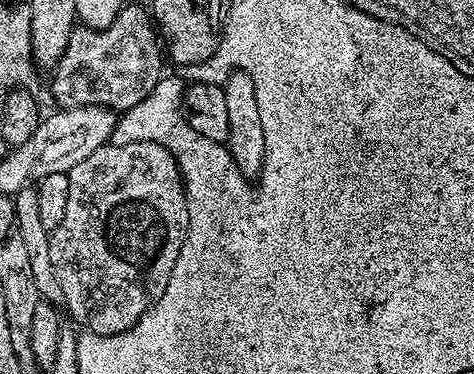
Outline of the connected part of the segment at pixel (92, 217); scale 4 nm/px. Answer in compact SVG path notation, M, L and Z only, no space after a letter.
M140 141L139 143L112 143L99 147L99 151L87 155L83 163L75 163L73 170L69 172L69 195L67 197L67 215L63 215L63 223L51 231L49 238L49 250L51 251L51 263L53 273L57 276L57 282L61 288L61 297L69 308L69 313L78 321L78 326L84 327L90 333L102 333L103 335L115 335L130 329L148 309L152 309L154 301L163 295L171 275L175 271L175 263L179 259L179 251L185 242L185 236L189 230L189 198L185 190L182 170L177 157L166 145L160 145L155 141Z

